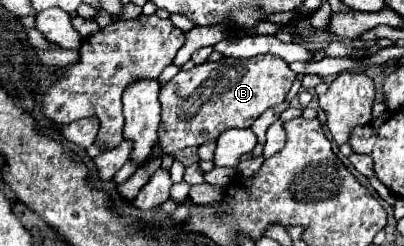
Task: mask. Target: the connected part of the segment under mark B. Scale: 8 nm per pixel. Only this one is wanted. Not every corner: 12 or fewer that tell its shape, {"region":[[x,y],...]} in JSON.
{"region":[[277,55],[221,57],[161,87],[165,155],[285,101]]}

